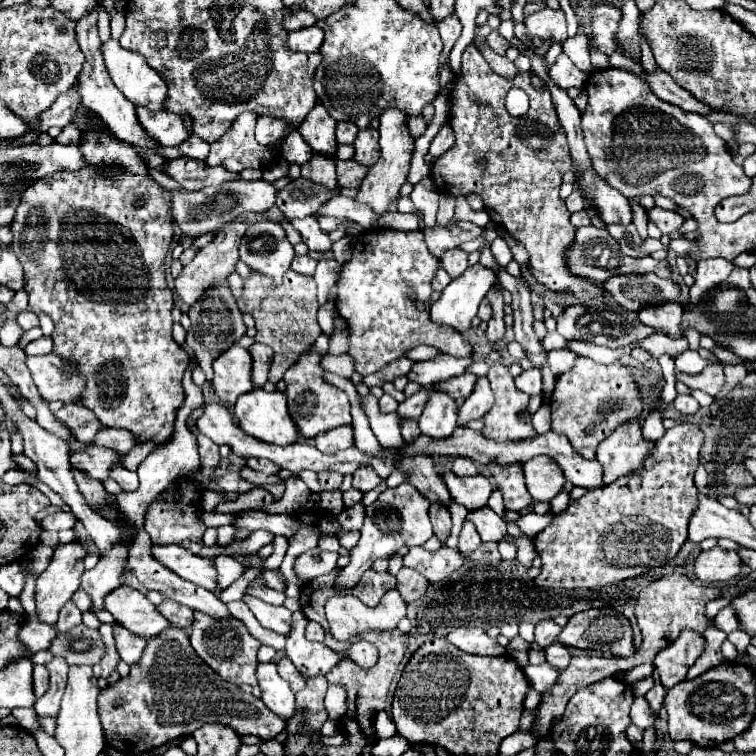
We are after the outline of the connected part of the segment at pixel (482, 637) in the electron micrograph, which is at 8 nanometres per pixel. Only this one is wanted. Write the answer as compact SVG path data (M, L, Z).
M458 627L446 639L470 655L486 655L486 657L506 655L506 649L496 639L488 637L486 631L480 627Z

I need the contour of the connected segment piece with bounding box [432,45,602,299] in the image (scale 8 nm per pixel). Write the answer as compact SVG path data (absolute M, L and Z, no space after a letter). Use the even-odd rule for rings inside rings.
M476 45L466 47L462 53L462 77L454 83L450 93L450 127L456 133L456 145L434 161L432 179L438 191L454 197L478 193L490 219L524 243L532 257L530 269L538 283L554 291L566 287L574 295L586 299L602 295L600 287L566 271L564 253L576 229L570 223L570 213L560 201L558 191L562 175L572 169L572 159L550 91L546 91L546 87L534 87L530 73L518 73L514 85L526 89L530 97L530 109L522 117L512 117L504 105L512 81L496 75ZM480 159L486 159L484 171L478 167Z

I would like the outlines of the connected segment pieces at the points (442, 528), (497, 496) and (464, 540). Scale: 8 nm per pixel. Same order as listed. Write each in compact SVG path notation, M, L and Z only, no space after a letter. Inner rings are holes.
M442 503L430 505L430 521L434 525L434 535L444 541L450 535L450 511Z
M495 488L495 490L492 492L488 500L488 506L503 518L503 512L505 509L502 494L499 488Z
M464 521L464 527L462 527L462 533L460 533L460 545L458 545L460 553L466 555L466 553L474 551L480 543L482 541L480 541L480 535L478 535L474 523L472 521Z

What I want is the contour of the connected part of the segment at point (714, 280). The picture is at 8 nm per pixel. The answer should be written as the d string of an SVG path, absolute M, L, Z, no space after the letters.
M722 257L704 259L702 263L698 263L696 275L694 275L694 285L690 287L690 299L696 303L700 293L720 285L732 273L732 269L734 269L734 265Z

